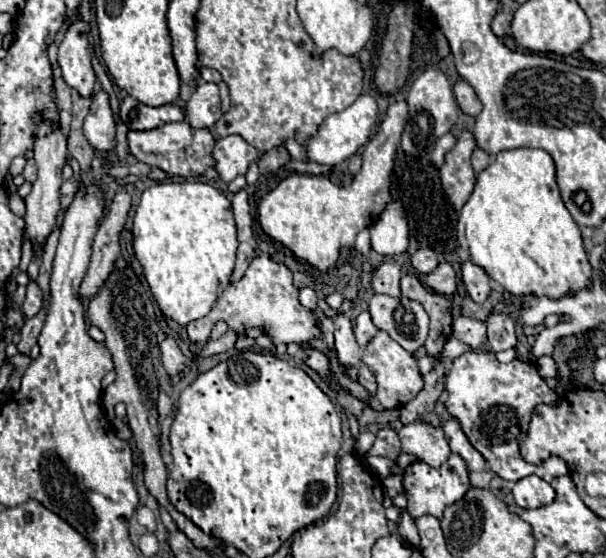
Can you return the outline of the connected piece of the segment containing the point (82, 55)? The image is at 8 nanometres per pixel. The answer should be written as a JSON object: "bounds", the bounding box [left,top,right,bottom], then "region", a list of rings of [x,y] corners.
{"bounds":[58,19,96,97],"region":[[[82,19],[74,21],[64,35],[62,43],[58,45],[58,65],[62,69],[64,81],[80,95],[80,97],[92,97],[96,75],[90,63],[88,55],[88,37],[86,37],[86,25]]]}

